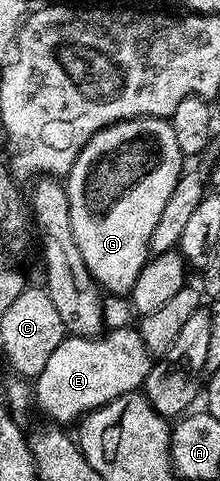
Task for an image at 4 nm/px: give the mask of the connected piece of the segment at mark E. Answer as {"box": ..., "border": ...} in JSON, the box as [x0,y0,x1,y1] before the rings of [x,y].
{"box":[34,327,154,425],"border":[[[120,327],[117,331],[110,331],[94,339],[83,339],[77,335],[65,337],[58,349],[54,349],[50,361],[46,361],[46,369],[42,369],[42,373],[34,380],[34,403],[37,408],[40,406],[41,413],[48,418],[45,420],[56,425],[75,424],[89,411],[114,401],[119,395],[129,395],[131,391],[143,388],[144,379],[148,376],[154,359],[149,355],[139,330],[132,328],[131,331],[128,327]]]}

